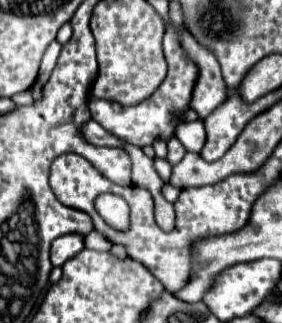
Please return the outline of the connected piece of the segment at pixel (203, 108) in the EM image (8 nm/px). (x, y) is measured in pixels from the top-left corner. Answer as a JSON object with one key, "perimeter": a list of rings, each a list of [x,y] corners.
{"perimeter":[[[181,30],[181,36],[185,42],[183,46],[191,58],[193,58],[193,46],[197,46],[195,48],[195,62],[199,66],[199,80],[197,80],[192,92],[191,108],[197,110],[201,120],[205,120],[225,100],[227,88],[225,88],[221,68],[219,68],[215,54],[207,46],[199,44],[191,34],[185,34]]]}

